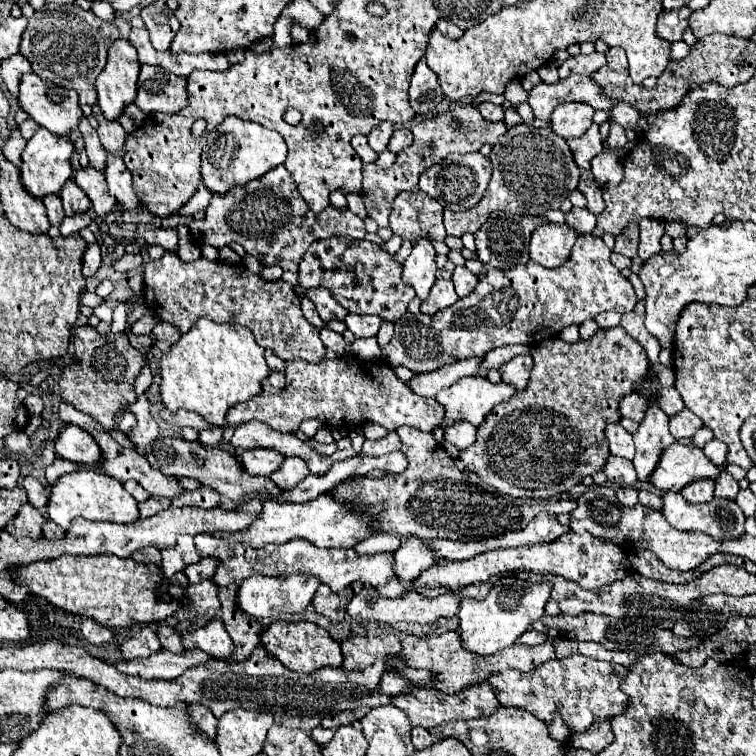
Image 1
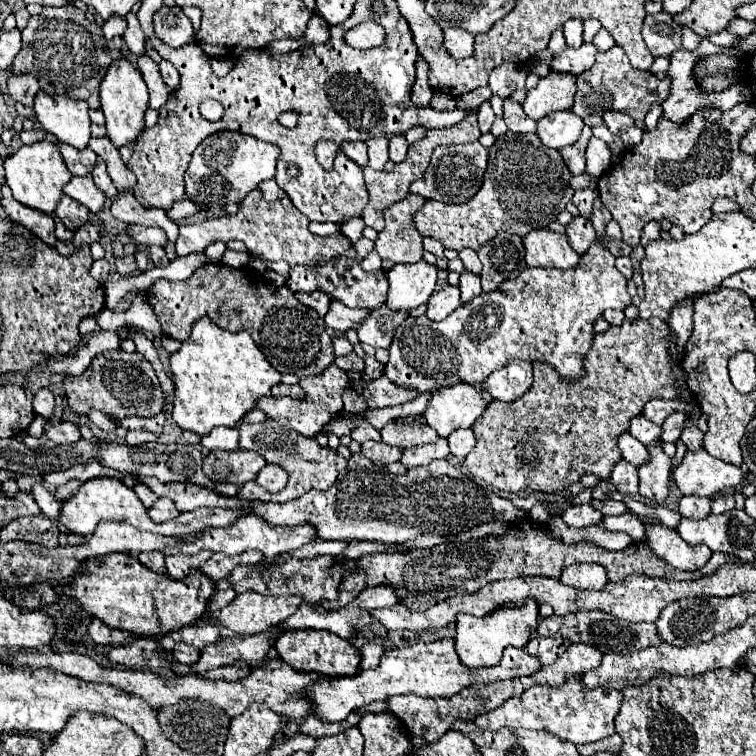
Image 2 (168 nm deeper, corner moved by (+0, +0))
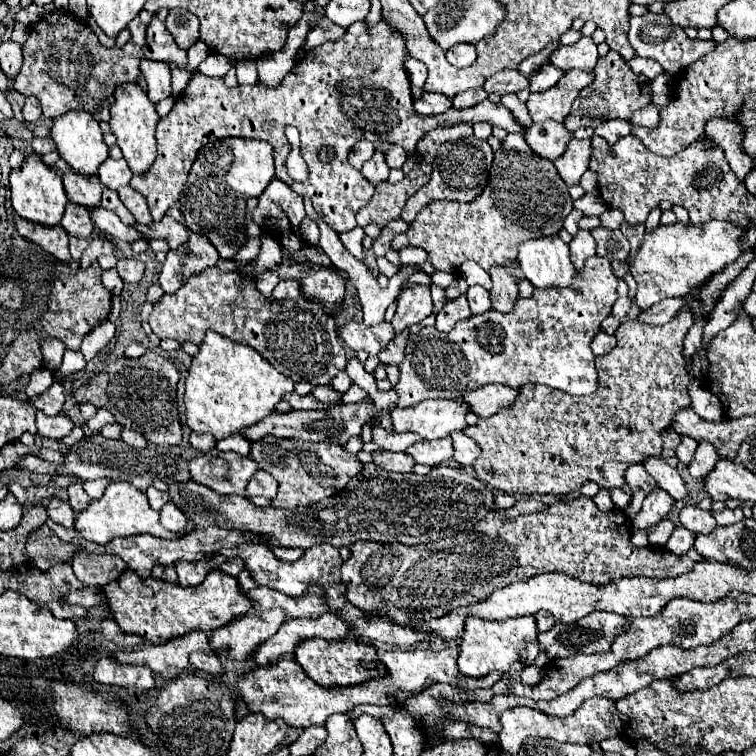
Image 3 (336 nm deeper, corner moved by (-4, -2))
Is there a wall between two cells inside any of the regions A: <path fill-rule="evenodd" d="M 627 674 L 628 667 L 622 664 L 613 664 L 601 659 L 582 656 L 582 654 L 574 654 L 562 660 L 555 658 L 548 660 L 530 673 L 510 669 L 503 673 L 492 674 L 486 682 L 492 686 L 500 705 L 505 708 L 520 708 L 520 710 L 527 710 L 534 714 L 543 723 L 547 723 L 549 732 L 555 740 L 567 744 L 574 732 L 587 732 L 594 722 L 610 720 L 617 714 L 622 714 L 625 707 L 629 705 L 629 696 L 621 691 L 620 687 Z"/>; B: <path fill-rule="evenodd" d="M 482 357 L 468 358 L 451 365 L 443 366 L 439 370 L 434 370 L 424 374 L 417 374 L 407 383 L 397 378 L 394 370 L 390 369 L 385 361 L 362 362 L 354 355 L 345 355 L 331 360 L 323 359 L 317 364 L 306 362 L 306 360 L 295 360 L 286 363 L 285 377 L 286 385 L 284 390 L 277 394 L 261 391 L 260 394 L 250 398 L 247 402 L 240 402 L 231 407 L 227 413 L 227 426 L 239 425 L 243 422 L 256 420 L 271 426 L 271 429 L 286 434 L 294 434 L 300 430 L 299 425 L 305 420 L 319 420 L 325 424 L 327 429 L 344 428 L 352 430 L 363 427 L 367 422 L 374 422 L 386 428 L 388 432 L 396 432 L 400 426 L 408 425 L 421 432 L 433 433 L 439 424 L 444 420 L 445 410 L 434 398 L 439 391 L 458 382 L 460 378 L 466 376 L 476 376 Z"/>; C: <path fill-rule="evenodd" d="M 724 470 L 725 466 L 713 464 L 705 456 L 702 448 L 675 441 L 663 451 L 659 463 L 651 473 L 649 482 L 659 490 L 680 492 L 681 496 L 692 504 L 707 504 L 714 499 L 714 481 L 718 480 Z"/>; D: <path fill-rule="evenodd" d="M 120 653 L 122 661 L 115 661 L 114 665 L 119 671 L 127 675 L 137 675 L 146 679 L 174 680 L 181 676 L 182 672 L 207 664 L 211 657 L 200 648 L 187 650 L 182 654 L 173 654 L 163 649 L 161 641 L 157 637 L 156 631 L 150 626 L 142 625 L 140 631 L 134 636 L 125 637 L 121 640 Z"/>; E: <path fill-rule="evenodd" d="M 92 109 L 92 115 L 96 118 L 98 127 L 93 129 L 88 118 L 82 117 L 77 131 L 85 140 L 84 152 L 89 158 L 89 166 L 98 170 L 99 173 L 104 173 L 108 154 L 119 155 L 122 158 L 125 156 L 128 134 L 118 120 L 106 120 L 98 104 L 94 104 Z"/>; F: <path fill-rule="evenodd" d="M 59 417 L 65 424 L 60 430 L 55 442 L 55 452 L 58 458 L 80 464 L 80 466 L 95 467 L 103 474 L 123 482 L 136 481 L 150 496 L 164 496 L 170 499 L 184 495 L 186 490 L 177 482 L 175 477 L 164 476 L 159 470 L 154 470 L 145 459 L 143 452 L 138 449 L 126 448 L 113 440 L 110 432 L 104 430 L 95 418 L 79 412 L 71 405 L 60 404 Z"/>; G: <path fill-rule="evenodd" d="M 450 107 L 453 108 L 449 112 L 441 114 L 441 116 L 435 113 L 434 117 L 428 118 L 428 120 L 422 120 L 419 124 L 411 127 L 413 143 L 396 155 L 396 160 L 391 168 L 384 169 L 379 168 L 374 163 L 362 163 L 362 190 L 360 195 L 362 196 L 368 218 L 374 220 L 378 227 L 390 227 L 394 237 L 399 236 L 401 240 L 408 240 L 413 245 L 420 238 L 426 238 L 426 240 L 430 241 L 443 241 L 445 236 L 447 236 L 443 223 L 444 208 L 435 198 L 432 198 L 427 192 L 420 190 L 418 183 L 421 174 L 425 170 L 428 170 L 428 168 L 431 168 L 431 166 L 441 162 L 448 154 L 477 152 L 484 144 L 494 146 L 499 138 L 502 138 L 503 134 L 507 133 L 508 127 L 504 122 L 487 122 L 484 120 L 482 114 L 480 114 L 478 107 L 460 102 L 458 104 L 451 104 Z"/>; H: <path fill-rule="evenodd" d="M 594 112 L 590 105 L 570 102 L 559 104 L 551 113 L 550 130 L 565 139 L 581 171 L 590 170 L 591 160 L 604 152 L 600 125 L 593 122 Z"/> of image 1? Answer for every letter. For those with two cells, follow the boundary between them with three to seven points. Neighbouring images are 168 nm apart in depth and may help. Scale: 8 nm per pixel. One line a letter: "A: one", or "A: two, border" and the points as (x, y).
A: two, border (548, 725), (556, 713), (574, 731)
B: two, border (406, 383), (416, 394), (433, 399)
C: two, border (713, 482), (708, 478), (695, 479), (679, 491)
D: two, border (163, 650), (160, 649), (149, 655), (122, 661)
E: two, border (96, 129), (100, 143), (108, 153)
F: two, border (65, 424), (74, 423), (91, 436), (100, 450), (100, 460), (95, 466)
G: two, border (417, 187), (401, 192), (391, 202), (388, 214), (389, 226)
H: two, border (593, 122), (578, 137), (568, 137), (565, 140)

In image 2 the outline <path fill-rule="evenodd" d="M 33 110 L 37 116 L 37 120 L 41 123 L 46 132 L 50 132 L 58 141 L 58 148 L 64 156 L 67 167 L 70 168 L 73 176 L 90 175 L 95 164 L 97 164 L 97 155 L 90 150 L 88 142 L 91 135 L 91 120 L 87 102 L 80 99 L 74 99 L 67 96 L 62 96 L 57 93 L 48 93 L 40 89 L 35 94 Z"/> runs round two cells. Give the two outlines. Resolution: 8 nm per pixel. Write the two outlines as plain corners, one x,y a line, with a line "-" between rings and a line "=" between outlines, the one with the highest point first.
40,89
32,108
44,130
53,134
58,143
78,149
88,147
92,121
87,102
=
58,143
57,145
73,176
90,175
97,164
98,156
89,147
78,149
69,146
69,144

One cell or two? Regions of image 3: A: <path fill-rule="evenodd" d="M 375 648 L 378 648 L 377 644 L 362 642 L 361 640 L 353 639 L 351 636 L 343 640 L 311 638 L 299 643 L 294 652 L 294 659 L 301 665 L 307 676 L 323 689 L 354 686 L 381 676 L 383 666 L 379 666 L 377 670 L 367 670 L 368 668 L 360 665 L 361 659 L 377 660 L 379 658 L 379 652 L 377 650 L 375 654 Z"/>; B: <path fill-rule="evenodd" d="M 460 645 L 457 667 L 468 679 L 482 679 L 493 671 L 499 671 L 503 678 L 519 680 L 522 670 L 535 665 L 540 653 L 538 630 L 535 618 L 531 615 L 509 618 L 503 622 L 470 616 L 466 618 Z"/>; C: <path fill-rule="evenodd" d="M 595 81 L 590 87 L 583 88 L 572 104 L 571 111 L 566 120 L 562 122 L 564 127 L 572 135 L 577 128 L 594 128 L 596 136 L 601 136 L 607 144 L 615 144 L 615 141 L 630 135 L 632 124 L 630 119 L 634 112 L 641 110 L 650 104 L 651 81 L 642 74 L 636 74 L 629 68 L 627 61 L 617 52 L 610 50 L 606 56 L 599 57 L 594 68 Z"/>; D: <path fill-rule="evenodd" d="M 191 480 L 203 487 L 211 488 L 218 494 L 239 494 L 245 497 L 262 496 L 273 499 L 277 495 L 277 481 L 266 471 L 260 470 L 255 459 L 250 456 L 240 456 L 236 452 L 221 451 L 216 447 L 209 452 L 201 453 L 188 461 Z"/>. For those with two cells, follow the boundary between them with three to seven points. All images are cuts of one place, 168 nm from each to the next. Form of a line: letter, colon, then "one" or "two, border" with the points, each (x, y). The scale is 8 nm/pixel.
A: one
B: one
C: two, border (629, 121), (620, 118), (606, 119), (593, 127)
D: two, border (258, 469), (247, 481), (244, 487), (244, 494)

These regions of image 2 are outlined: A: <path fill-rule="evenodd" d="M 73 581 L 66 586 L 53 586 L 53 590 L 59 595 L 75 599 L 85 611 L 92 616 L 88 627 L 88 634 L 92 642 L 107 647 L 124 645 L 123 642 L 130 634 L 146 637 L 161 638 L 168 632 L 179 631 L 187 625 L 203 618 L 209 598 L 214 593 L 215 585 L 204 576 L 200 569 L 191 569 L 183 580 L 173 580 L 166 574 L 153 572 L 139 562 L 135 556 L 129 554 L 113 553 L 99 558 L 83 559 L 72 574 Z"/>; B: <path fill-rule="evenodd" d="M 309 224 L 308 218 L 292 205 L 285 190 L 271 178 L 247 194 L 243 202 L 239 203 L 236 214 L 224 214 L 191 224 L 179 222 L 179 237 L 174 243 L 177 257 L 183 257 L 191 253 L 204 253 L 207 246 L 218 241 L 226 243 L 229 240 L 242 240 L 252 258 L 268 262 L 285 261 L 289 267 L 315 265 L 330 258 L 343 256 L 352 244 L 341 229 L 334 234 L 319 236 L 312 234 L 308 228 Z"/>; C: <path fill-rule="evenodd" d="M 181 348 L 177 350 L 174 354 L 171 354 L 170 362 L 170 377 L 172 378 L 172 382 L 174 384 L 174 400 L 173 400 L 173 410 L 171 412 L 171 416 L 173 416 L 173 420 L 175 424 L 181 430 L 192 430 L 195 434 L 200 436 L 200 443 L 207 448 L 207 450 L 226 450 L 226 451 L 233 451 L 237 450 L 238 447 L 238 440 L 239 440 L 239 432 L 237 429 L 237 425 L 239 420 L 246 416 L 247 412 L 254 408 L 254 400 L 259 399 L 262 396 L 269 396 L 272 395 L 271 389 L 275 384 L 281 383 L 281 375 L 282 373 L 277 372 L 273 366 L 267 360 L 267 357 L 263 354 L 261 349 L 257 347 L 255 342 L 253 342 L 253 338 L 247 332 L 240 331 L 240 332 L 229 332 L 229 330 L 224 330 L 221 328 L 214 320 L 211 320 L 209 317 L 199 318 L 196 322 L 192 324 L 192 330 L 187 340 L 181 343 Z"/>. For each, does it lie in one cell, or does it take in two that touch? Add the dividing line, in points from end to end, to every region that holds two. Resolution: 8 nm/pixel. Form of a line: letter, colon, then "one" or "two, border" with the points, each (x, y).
A: two, border (92, 617), (98, 617), (112, 627), (125, 629), (131, 633)
B: one
C: two, border (235, 427), (216, 426), (200, 436)

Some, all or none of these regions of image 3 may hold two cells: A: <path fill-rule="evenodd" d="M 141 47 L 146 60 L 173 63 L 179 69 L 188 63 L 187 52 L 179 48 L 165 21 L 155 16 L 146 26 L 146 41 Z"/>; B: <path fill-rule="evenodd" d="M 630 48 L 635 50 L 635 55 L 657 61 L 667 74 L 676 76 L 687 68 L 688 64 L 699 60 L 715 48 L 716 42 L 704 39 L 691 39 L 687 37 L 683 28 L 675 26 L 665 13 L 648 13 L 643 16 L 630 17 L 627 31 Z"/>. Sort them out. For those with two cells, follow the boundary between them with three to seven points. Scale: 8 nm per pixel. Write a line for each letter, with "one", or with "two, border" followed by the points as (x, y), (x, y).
A: one
B: one

